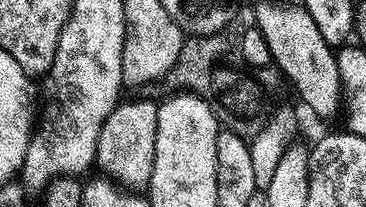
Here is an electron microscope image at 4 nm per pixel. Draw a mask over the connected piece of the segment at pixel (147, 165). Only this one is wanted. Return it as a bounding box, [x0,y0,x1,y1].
[96,99,158,190]

